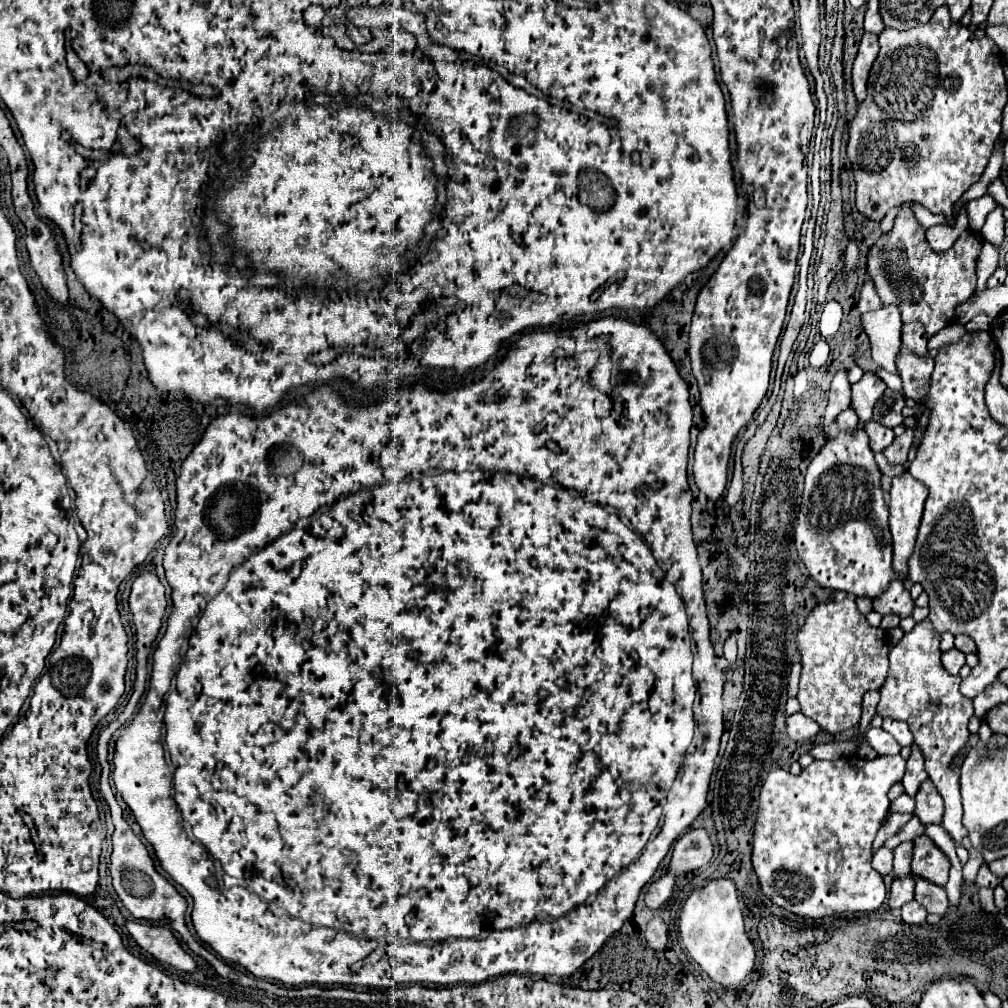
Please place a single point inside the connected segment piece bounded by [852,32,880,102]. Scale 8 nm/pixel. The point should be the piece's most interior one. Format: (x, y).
(869, 46)

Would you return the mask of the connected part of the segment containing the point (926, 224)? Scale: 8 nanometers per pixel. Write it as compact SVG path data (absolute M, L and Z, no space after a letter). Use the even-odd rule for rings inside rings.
M910 204L912 208L914 208L914 216L916 216L916 220L920 222L920 226L924 228L924 230L928 230L930 226L936 226L936 224L944 224L946 223L946 217L944 214L930 214L922 204Z

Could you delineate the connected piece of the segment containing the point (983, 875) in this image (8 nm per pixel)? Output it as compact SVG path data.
M982 864L980 866L980 872L978 872L978 888L980 886L990 886L990 888L996 888L1002 880L996 878L990 870L988 870L988 864Z

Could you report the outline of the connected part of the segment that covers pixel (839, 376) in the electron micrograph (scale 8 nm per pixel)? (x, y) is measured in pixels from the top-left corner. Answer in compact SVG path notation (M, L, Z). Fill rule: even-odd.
M840 370L836 372L834 380L832 380L832 388L830 388L830 398L828 398L828 408L826 408L826 420L824 420L824 430L828 434L828 426L830 422L844 410L850 406L850 382L848 382L848 372Z

